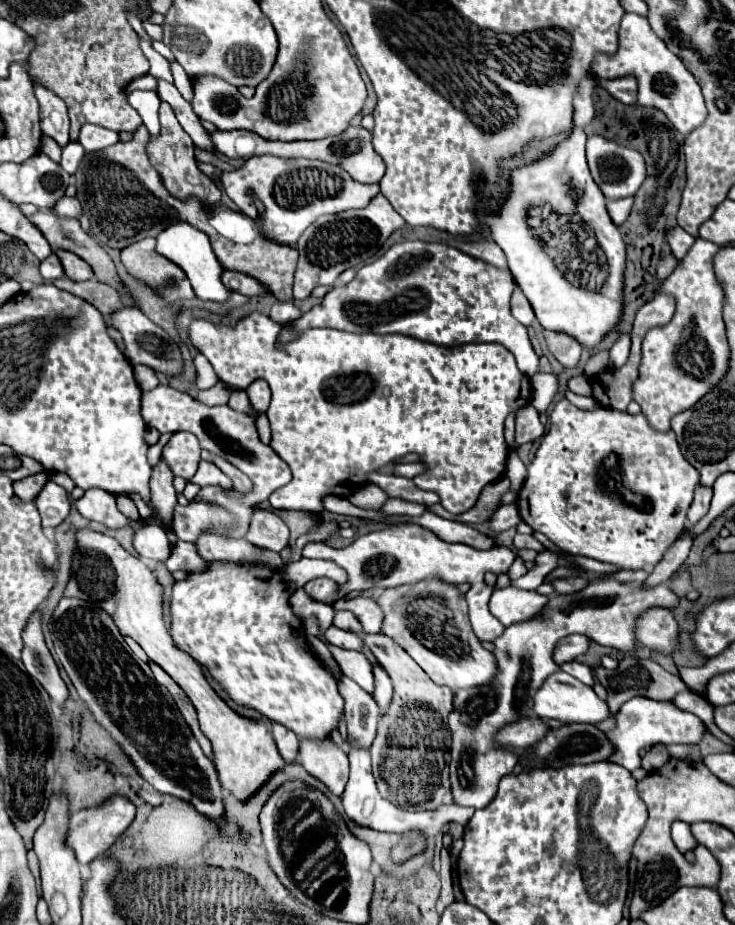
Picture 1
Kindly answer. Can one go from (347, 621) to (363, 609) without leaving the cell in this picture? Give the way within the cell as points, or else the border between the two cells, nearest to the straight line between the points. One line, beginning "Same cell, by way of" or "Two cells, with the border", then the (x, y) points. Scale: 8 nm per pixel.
Two cells, with the border (347, 610), (353, 612), (359, 619), (363, 627), (363, 634)

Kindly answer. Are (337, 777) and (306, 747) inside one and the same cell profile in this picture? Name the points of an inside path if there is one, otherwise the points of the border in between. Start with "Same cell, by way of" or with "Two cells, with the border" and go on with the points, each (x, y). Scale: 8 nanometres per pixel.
Same cell, by way of (323, 758)

